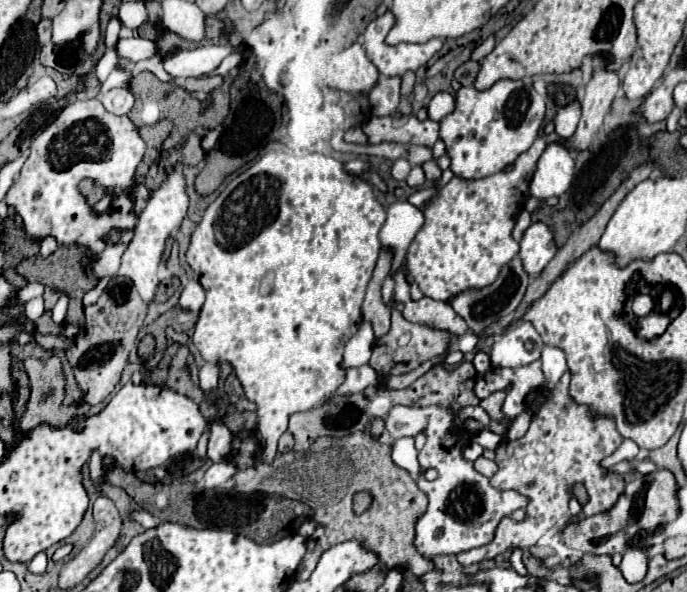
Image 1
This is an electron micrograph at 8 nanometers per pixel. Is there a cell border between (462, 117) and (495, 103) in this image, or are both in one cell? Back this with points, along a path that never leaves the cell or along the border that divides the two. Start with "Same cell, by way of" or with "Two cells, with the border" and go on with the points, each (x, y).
Same cell, by way of (463, 122), (470, 126), (472, 119)

